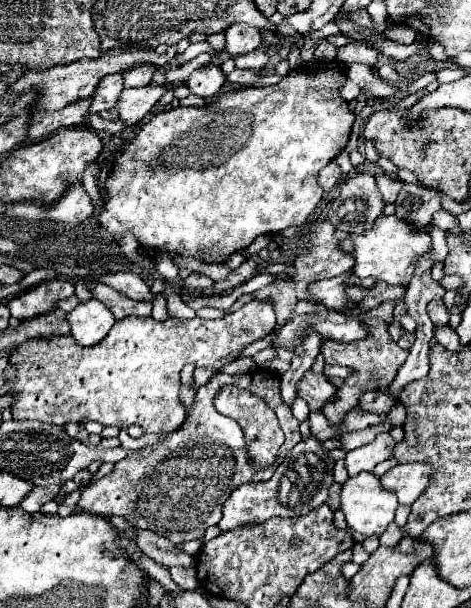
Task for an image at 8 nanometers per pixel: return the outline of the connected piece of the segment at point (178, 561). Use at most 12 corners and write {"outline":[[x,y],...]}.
{"outline":[[138,530],[136,546],[155,562],[194,566],[192,556],[178,552],[168,538]]}

